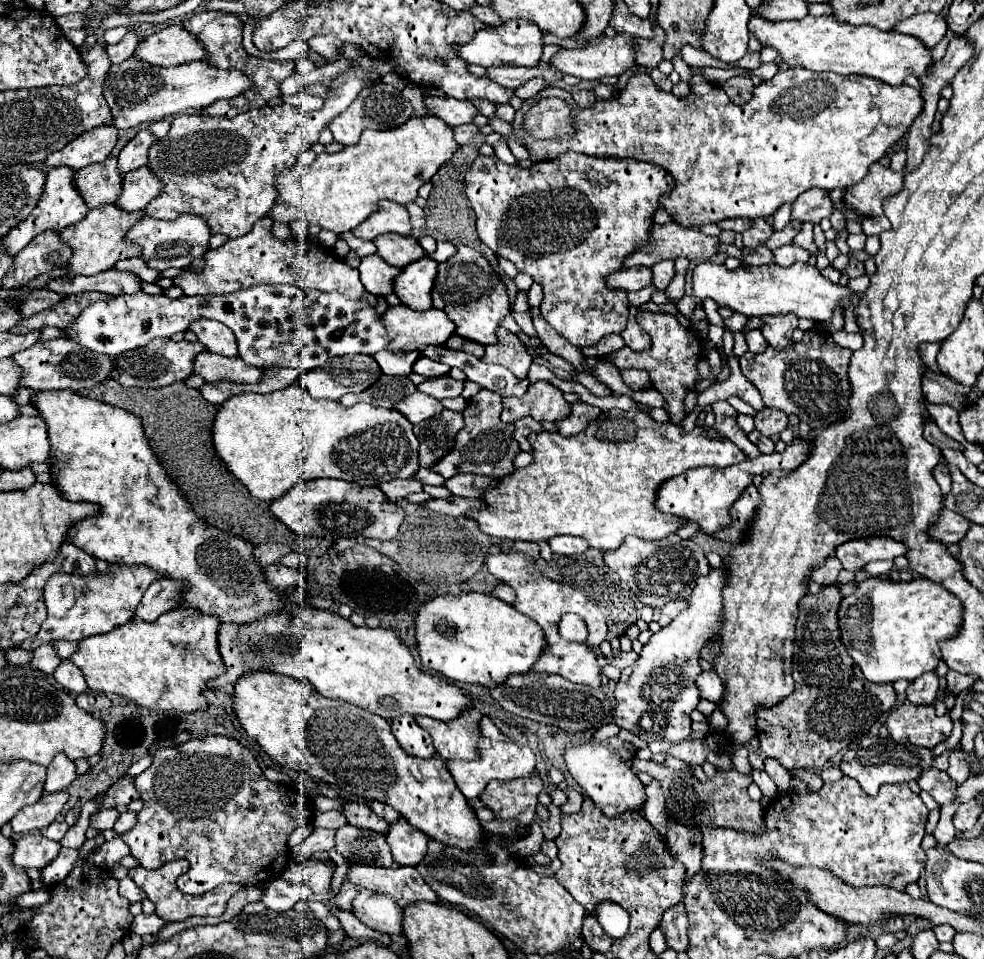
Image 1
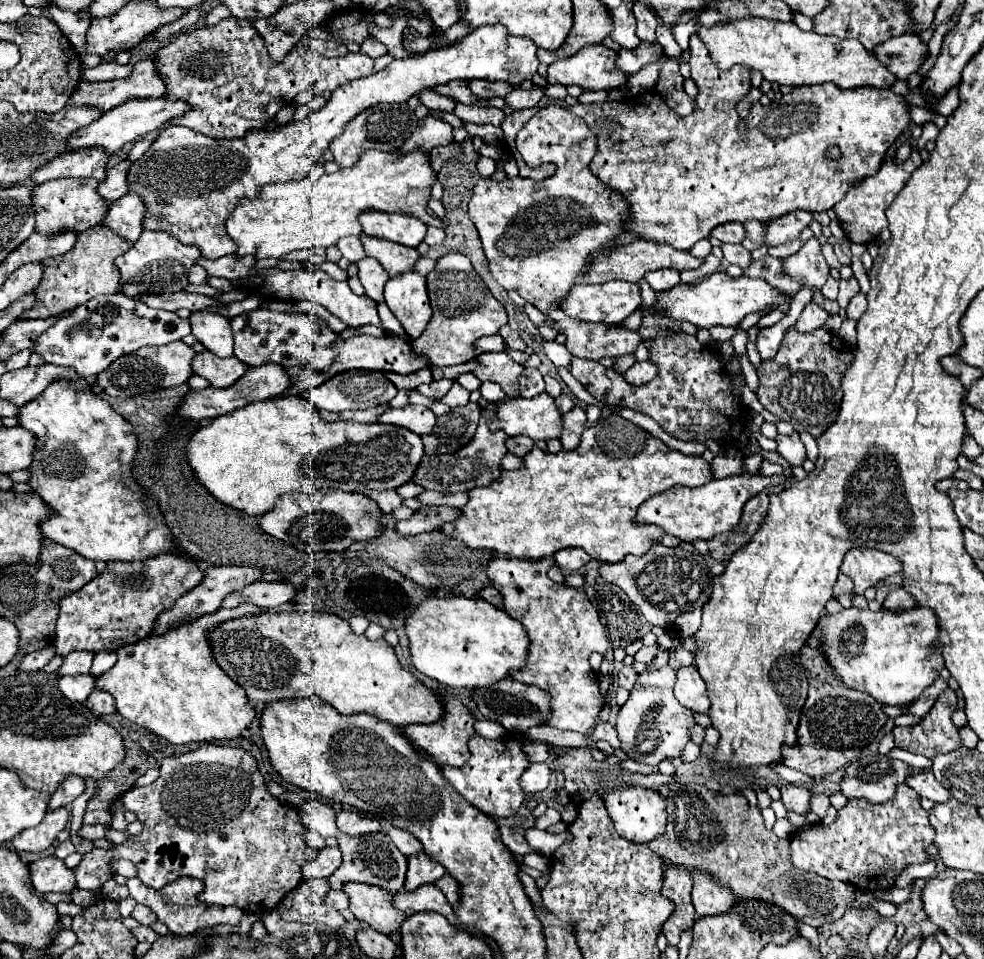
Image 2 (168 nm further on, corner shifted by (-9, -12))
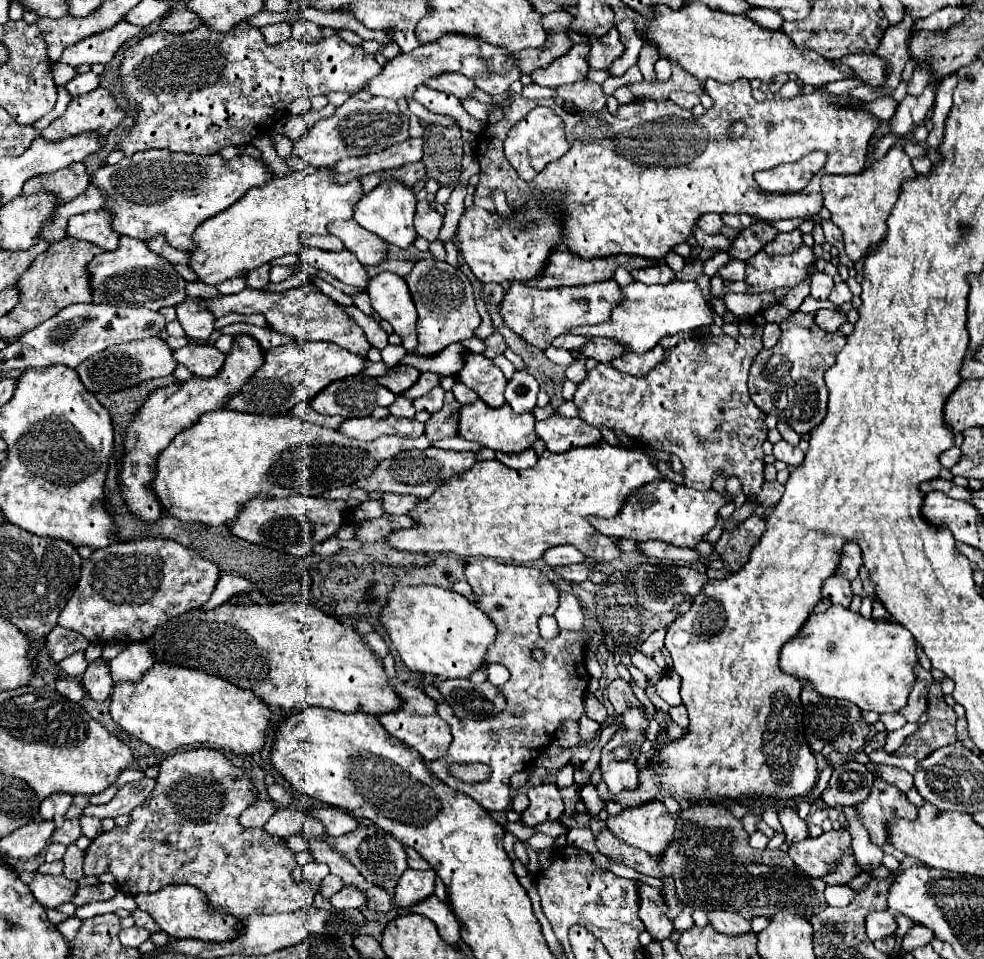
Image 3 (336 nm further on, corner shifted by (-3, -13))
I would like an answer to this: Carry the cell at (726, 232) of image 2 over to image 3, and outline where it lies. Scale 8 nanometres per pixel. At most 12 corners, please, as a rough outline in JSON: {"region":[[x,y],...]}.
{"region":[[710,213],[698,221],[704,233],[718,235],[724,227],[720,215]]}

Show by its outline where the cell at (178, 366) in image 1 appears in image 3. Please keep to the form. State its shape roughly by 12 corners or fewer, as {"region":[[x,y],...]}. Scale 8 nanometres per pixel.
{"region":[[160,337],[114,345],[80,365],[92,393],[112,393],[178,367]]}

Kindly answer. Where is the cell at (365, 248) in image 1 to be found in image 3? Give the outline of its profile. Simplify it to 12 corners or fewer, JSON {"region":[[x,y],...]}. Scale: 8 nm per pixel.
{"region":[[334,235],[304,237],[306,245],[324,251],[342,251],[344,243]]}

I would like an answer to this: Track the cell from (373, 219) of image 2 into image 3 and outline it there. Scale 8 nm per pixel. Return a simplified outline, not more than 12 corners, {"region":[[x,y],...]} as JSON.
{"region":[[386,179],[354,205],[358,225],[406,249],[412,189]]}

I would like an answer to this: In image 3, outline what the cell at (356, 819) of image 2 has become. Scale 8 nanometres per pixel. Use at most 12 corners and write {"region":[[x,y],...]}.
{"region":[[314,809],[332,835],[346,835],[358,829],[358,819],[336,809]]}

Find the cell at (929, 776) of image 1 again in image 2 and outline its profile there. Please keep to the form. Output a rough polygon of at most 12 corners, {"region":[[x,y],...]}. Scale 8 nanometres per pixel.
{"region":[[930,770],[910,774],[906,784],[932,802],[950,800]]}

